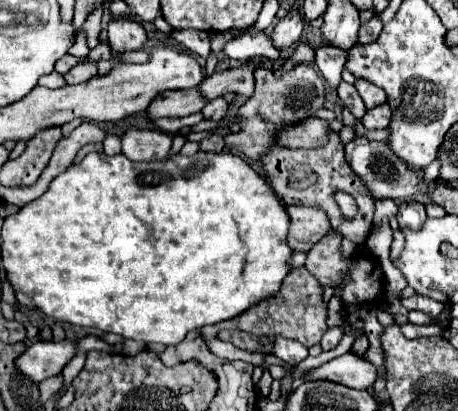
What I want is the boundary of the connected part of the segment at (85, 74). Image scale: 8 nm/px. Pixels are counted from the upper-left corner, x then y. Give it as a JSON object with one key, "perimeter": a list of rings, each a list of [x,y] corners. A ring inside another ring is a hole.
{"perimeter":[[[81,63],[68,71],[64,78],[67,85],[76,85],[85,82],[96,75],[95,63]]]}

